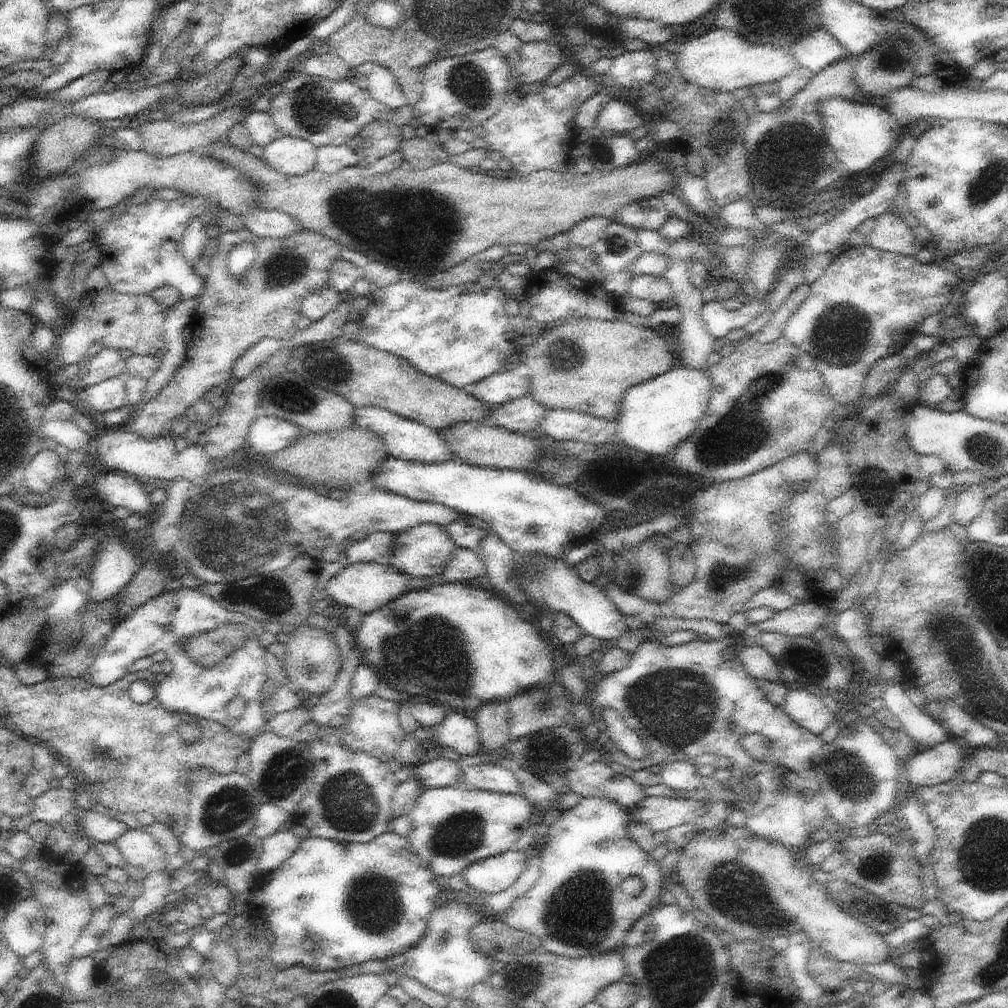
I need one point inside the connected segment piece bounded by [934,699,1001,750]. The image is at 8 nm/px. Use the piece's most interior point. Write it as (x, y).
(961, 724)

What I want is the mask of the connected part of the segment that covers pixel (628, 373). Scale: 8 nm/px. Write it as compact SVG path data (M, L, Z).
M590 317L571 318L552 327L524 350L521 362L530 368L530 380L514 376L508 367L476 383L473 395L487 407L502 406L528 393L547 410L570 409L607 421L615 421L622 398L630 388L668 372L678 362L678 354L655 329L631 324L628 320L605 321Z

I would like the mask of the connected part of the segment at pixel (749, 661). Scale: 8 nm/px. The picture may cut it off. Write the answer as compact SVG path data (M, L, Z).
M741 646L738 658L750 676L763 681L776 682L780 669L772 655L762 646Z

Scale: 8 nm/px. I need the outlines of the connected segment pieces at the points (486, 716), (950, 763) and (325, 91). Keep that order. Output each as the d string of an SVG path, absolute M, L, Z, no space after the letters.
M492 701L478 709L476 722L479 736L483 740L479 754L495 755L499 749L504 748L511 739L510 717L509 701Z
M948 740L920 751L912 760L909 760L908 764L905 765L904 778L914 787L924 785L933 787L952 779L952 776L955 776L954 773L957 770L962 770L963 766L960 748L954 741Z
M300 74L292 80L281 82L282 93L271 100L269 113L282 136L300 137L310 141L316 148L328 145L348 145L371 122L387 120L396 126L408 124L414 117L413 107L406 103L392 109L372 97L352 78L333 81L323 76Z

